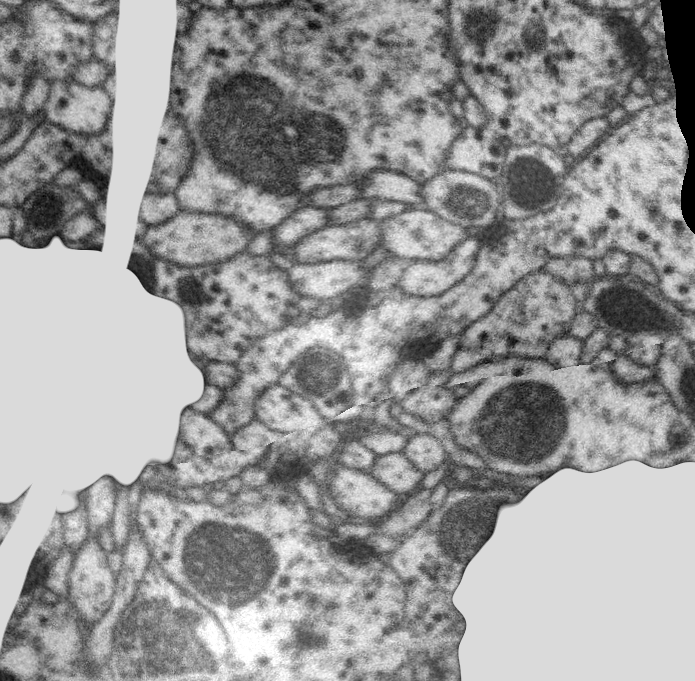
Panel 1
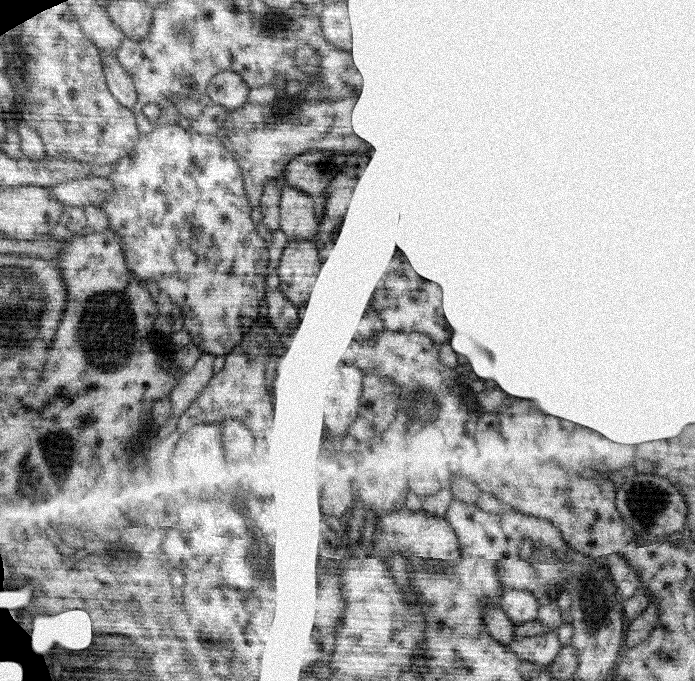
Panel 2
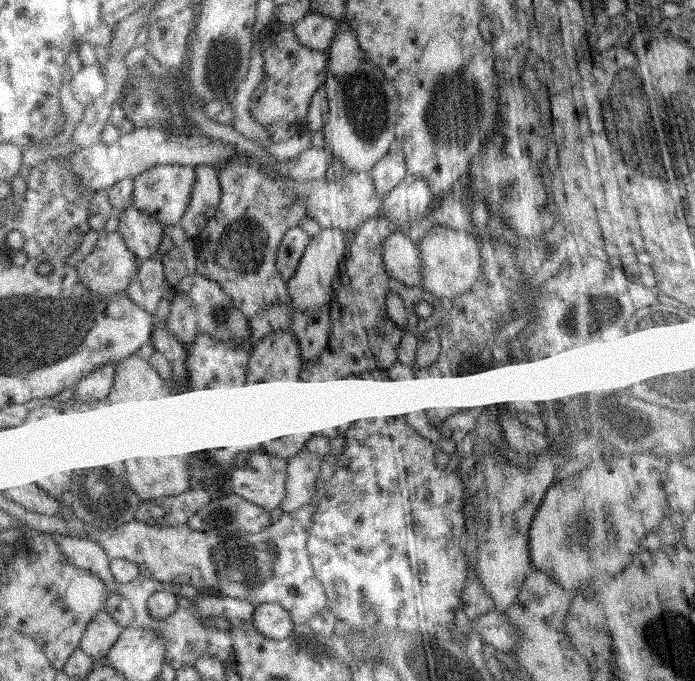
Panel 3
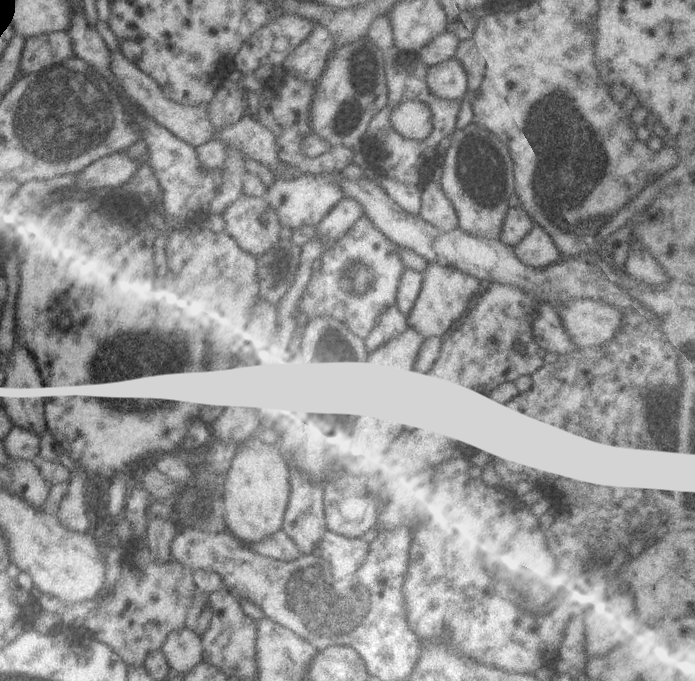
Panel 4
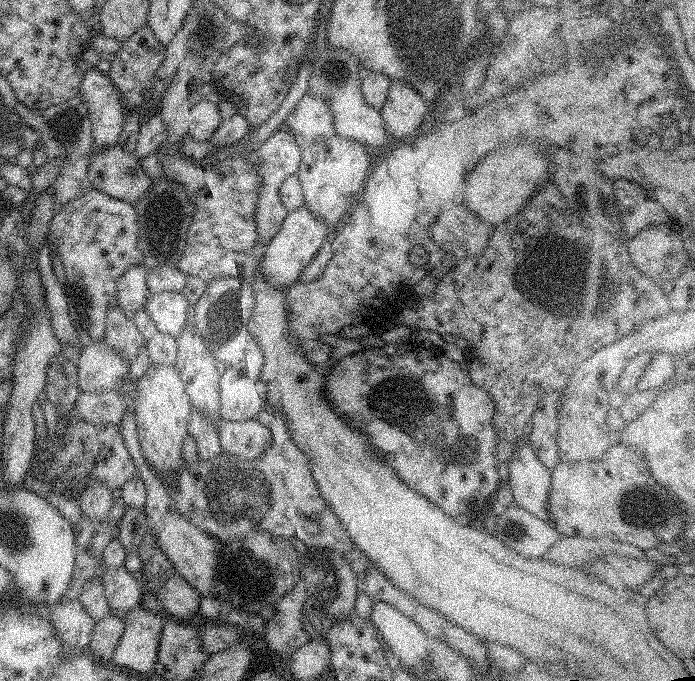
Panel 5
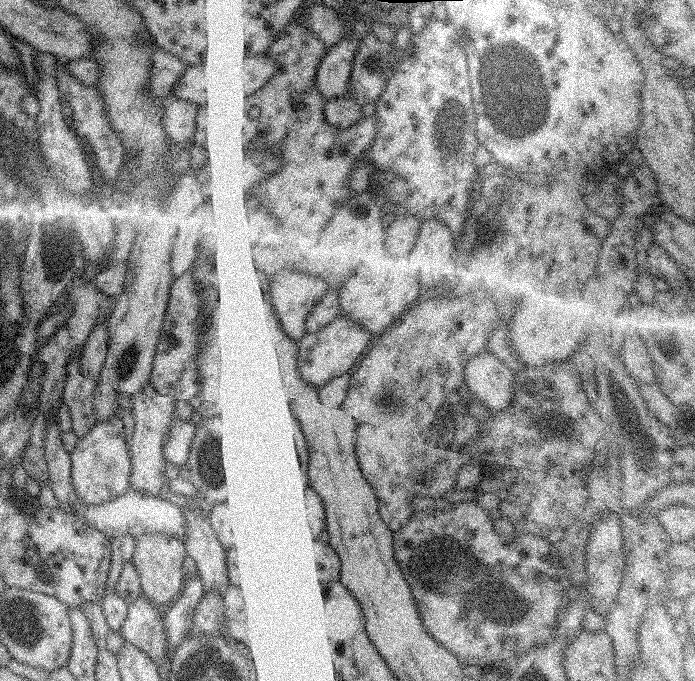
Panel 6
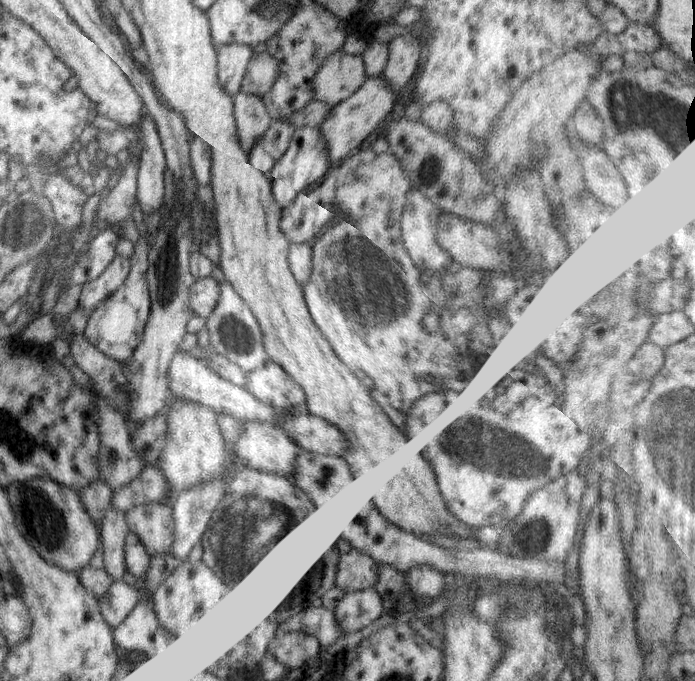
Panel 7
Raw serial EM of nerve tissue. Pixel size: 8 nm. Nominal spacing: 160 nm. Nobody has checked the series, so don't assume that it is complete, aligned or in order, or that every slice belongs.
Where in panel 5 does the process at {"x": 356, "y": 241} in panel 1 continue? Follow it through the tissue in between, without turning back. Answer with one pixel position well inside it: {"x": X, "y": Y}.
{"x": 115, "y": 173}

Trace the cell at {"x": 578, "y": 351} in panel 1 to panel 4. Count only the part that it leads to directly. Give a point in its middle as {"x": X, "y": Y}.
{"x": 447, "y": 80}

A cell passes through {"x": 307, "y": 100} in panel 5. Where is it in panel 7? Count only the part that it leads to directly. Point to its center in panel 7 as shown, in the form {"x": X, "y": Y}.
{"x": 338, "y": 78}

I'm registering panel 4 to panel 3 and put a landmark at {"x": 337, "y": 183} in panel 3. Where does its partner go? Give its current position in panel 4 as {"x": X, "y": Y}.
{"x": 458, "y": 238}

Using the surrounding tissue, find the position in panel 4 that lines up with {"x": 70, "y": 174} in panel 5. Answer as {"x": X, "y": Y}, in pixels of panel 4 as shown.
{"x": 196, "y": 198}

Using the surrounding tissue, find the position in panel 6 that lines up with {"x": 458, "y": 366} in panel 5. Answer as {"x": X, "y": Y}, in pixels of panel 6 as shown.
{"x": 495, "y": 523}

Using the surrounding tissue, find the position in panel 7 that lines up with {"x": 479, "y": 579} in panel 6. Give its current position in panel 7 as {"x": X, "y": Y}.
{"x": 493, "y": 442}

